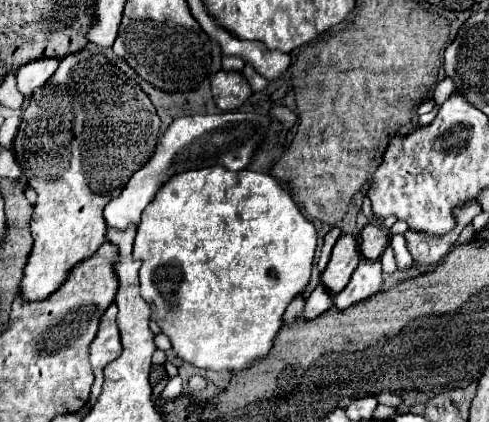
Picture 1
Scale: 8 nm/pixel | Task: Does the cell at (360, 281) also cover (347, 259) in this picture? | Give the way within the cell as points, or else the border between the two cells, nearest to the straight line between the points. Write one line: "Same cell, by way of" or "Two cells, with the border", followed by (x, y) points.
Two cells, with the border (335, 295), (341, 292), (349, 283), (362, 257)

